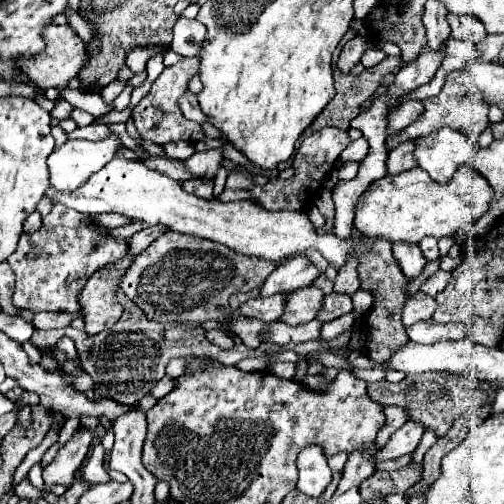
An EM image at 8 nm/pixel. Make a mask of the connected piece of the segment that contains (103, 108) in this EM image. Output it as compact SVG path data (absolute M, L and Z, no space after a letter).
M66 87L61 90L61 93L65 95L65 100L71 103L73 107L88 112L94 118L114 109L113 104L105 103L101 95L96 92L89 92L85 89L69 89Z

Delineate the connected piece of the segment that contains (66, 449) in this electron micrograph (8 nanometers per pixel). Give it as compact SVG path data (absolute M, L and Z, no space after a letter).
M81 429L79 435L71 437L57 453L57 457L53 459L53 463L49 463L43 469L43 477L45 477L45 485L65 485L69 487L75 479L77 469L81 467L83 459L87 457L89 445L93 441L93 433Z

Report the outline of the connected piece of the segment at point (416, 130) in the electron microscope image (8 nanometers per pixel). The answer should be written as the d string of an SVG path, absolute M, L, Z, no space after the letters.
M459 69L459 71L453 71L447 75L445 79L445 85L441 89L439 95L431 97L431 99L425 99L423 101L423 113L411 123L407 125L405 129L397 131L395 135L389 135L387 141L385 141L385 147L391 151L395 149L399 143L407 141L407 139L417 139L417 137L425 137L429 133L433 133L435 129L441 129L441 127L451 127L463 135L469 137L471 143L477 143L479 135L483 133L483 129L487 129L489 125L489 119L487 119L487 111L489 111L489 103L481 97L477 85L475 85L475 79L471 77L471 73L467 69Z

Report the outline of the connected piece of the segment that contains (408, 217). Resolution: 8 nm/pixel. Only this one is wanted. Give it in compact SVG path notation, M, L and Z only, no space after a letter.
M471 163L461 165L447 185L433 183L423 169L415 167L373 181L355 205L353 225L365 237L381 237L391 243L419 243L427 235L441 239L479 219L489 209L491 197L493 189Z

